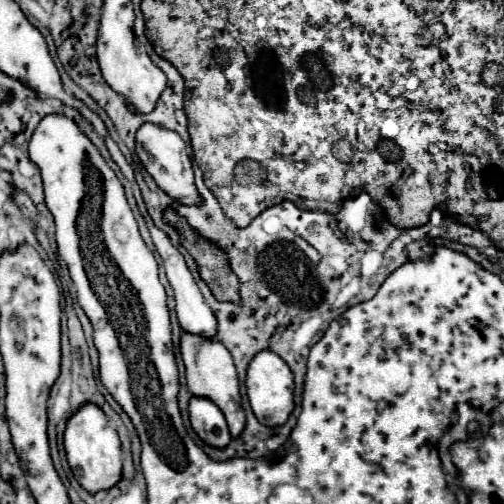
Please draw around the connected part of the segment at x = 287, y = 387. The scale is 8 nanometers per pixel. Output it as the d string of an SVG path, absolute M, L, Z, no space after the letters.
M259 353L259 357L251 361L249 371L247 371L247 395L249 395L249 403L255 417L259 417L259 423L267 427L285 425L291 411L295 409L293 373L289 365L277 353Z

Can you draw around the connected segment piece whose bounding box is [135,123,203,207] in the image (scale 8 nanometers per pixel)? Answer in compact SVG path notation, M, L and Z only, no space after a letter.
M147 123L139 129L137 133L137 149L135 149L139 161L147 169L147 173L155 179L155 183L175 201L183 205L203 205L203 197L199 195L195 181L193 181L193 169L191 169L191 159L187 153L185 141L177 135L171 133L169 129L159 129L159 125Z

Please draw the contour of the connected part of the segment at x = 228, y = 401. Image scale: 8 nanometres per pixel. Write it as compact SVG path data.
M185 333L181 337L181 357L185 361L185 375L187 375L187 385L193 397L207 397L211 399L225 415L231 437L239 439L241 431L245 429L245 411L241 407L241 393L239 393L239 379L235 365L231 361L231 353L219 345L217 339L205 339L199 335Z

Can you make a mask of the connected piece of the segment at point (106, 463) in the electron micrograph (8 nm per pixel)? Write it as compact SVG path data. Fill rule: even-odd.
M93 403L83 405L67 423L65 451L69 467L87 493L109 491L121 481L121 441L107 415Z

